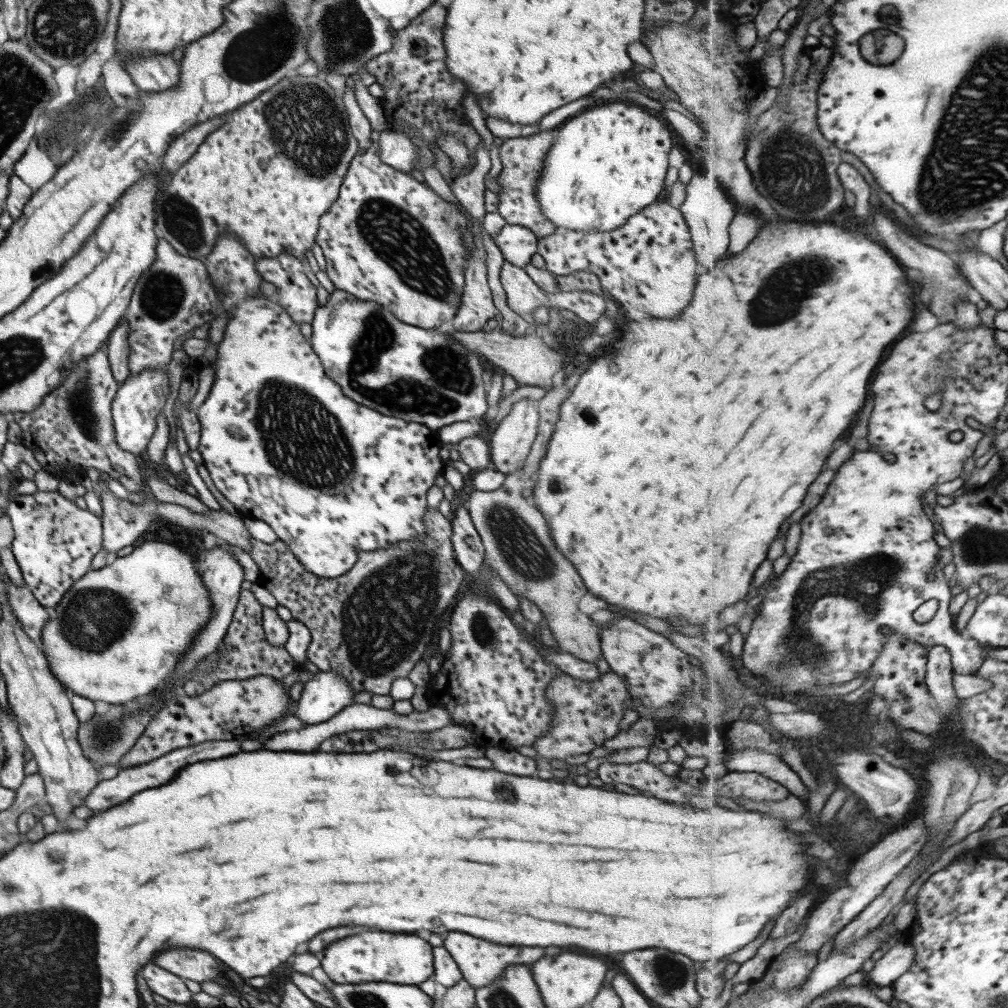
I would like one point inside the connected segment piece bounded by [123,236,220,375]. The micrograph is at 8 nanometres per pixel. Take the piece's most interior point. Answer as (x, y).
(174, 295)

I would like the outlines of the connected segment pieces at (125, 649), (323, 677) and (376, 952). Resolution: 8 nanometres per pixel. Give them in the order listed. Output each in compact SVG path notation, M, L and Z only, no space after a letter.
M144 541L133 548L129 554L110 558L102 568L97 570L89 569L67 589L63 598L54 606L54 611L55 619L49 619L44 624L41 641L39 641L39 650L43 652L43 656L47 660L49 674L55 676L55 682L59 682L59 686L63 686L63 690L69 689L71 692L93 702L101 700L101 702L107 702L108 705L124 705L149 694L163 683L163 679L167 678L167 675L175 669L175 665L179 663L183 653L187 651L187 648L191 647L196 634L206 625L212 611L212 604L210 594L203 586L201 577L197 574L196 566L193 566L193 560L191 560L191 556L187 552L174 546L172 542L169 544L159 541Z
M319 671L303 684L291 716L305 725L323 723L353 704L353 696L355 692L343 676L335 672Z
M361 932L331 942L323 950L320 967L327 978L337 984L392 982L417 986L432 974L432 947L427 941L413 934Z

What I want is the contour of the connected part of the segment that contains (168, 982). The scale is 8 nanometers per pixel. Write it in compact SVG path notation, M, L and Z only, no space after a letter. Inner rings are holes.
M147 964L141 970L141 976L145 978L145 984L151 992L155 992L159 996L180 1005L192 1005L191 993L185 987L183 980L179 980L177 976L165 972L163 968L155 966L155 964Z

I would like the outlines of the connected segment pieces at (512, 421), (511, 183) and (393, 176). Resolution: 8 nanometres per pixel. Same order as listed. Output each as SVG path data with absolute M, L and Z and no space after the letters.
M528 398L513 402L487 443L492 466L497 472L511 474L523 466L536 436L538 420L538 409Z
M546 129L524 137L505 139L497 147L497 160L501 163L501 172L494 180L497 185L501 186L501 192L497 195L496 212L505 220L506 224L523 226L523 228L531 230L531 233L538 238L549 236L556 231L551 222L547 222L539 204L535 202L535 188L533 188L539 179L544 156L551 148L553 137L554 129Z
M370 139L370 145L362 153L356 153L353 156L343 182L339 186L338 196L335 198L335 202L319 217L315 242L320 246L324 256L324 271L327 273L328 279L332 282L334 288L351 294L353 298L357 298L359 301L375 302L383 306L385 310L389 310L401 322L421 329L445 328L453 316L455 316L455 311L459 307L459 299L461 299L461 292L463 292L464 287L464 266L466 265L464 254L466 254L466 250L464 249L464 244L461 242L461 238L459 238L461 237L459 231L469 228L465 224L466 218L453 204L441 200L429 188L429 185L423 183L414 173L407 176L407 174L403 174L399 170L393 170L393 167L381 163L379 151L379 143Z

